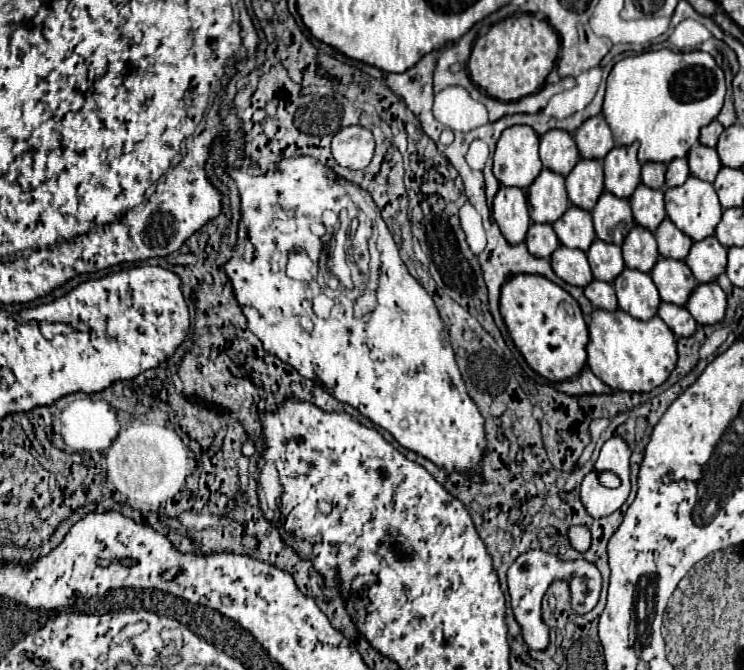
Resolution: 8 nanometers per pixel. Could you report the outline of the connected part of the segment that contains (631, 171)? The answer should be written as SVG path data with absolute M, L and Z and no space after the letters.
M614 147L604 157L604 189L620 199L628 199L640 185L640 163L636 159L636 147Z

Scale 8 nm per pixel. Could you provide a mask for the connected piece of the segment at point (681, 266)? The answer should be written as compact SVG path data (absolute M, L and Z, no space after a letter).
M660 257L650 275L660 291L662 301L674 303L678 307L686 305L686 299L690 299L690 291L694 291L694 287L698 285L688 265L676 259Z

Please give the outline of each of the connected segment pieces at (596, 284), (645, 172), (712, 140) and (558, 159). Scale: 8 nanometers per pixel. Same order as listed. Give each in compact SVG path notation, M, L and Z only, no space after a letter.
M592 281L588 287L584 287L584 295L596 309L604 311L616 311L618 309L618 299L614 293L614 287L604 281Z
M644 163L642 165L642 183L650 189L664 189L664 175L666 175L664 163Z
M712 121L710 125L706 125L706 127L702 129L698 143L700 143L700 145L706 145L706 147L716 147L722 131L724 131L724 127L722 127L718 121Z
M560 129L548 131L540 137L540 159L546 169L566 177L580 161L574 137Z

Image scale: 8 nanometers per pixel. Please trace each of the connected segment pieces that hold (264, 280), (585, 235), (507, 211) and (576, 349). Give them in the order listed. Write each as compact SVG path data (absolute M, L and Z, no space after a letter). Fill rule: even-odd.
M310 155L282 159L272 165L272 173L246 175L240 169L226 169L226 173L234 179L238 187L242 221L238 227L238 239L234 243L234 255L224 263L224 273L232 281L234 297L244 317L248 319L250 331L262 341L264 351L292 365L302 377L314 381L316 385L322 385L338 401L358 409L374 425L384 427L404 449L410 449L426 457L436 467L446 469L448 473L456 469L460 475L468 477L468 481L484 483L482 475L482 461L486 453L484 417L466 391L466 383L454 359L454 349L450 347L448 329L444 329L434 299L408 273L390 231L384 229L382 237L378 237L382 267L376 289L376 307L364 317L354 317L354 303L358 299L356 289L350 291L350 305L336 305L336 309L328 319L318 319L312 313L312 293L308 283L290 279L286 275L286 263L290 259L290 253L296 251L296 247L300 247L302 239L306 239L306 233L310 230L308 223L320 219L322 211L332 209L338 213L340 209L348 211L354 209L354 203L350 201L344 189L344 181L330 167L322 165L318 159ZM298 313L306 313L312 317L314 321L312 333L304 333L298 327L296 323Z
M570 207L552 227L554 227L560 243L570 249L588 251L590 245L596 241L592 215L578 207Z
M500 187L492 211L494 211L494 221L498 223L504 239L510 245L518 245L526 239L526 231L530 227L530 215L528 215L526 193L522 189Z
M514 275L502 287L500 311L512 341L538 375L552 383L570 381L580 375L588 357L588 327L580 305L570 293L540 275Z

